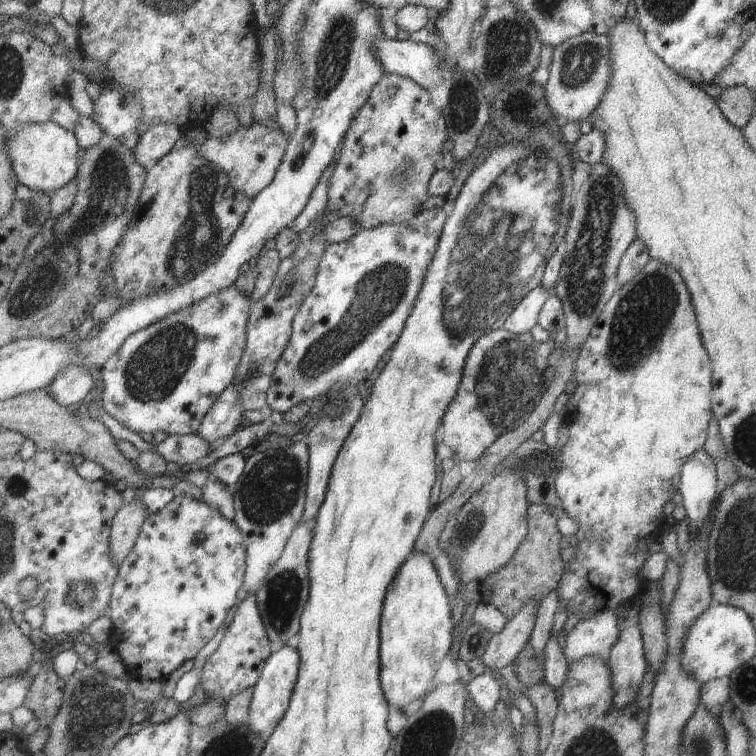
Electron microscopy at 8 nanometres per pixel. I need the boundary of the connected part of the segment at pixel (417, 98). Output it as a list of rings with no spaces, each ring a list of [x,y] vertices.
[[[386,73],[352,121],[332,171],[328,208],[335,218],[351,218],[356,223],[357,233],[383,224],[411,223],[429,200],[430,183],[443,161],[443,146],[450,140],[444,110],[435,106],[429,93],[411,78]]]

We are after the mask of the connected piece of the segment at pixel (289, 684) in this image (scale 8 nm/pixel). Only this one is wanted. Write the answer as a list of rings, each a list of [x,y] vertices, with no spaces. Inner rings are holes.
[[[285,644],[278,648],[273,648],[273,654],[265,664],[260,680],[253,688],[253,701],[250,707],[251,732],[256,734],[271,734],[280,724],[283,716],[288,712],[292,695],[298,682],[300,673],[301,656],[297,648]]]

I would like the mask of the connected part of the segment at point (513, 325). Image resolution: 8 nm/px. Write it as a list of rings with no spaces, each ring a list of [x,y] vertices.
[[[541,284],[524,299],[524,302],[521,302],[520,306],[517,306],[509,321],[504,324],[504,329],[517,335],[530,333],[538,324],[541,310],[551,296],[553,289],[547,291]]]

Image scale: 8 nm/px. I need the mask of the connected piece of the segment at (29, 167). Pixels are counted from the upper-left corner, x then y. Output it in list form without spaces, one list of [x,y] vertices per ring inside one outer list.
[[[54,121],[26,125],[15,137],[9,135],[6,151],[12,157],[14,170],[20,183],[35,192],[49,195],[68,186],[79,178],[79,152],[83,149],[73,131],[66,130]]]

